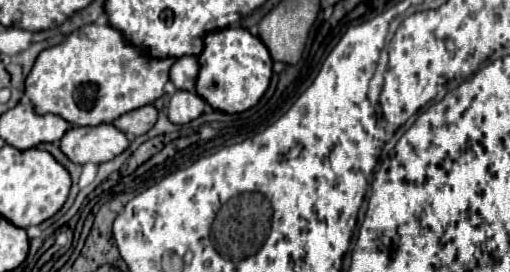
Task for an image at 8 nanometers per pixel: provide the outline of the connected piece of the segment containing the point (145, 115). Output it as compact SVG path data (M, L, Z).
M148 104L138 110L132 110L130 114L124 114L112 124L120 128L122 132L126 132L128 136L140 136L140 134L146 134L154 126L156 120L158 120L158 110L154 104Z

